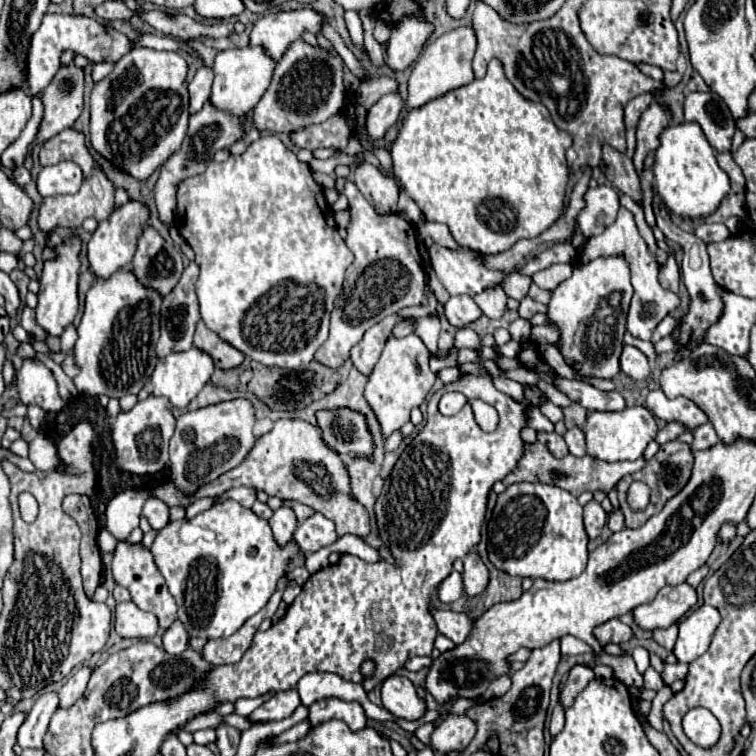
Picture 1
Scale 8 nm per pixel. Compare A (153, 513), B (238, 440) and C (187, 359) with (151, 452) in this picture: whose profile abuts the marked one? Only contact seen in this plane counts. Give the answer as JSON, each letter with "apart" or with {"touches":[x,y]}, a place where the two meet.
{"A":"apart","B":{"touches":[170,440]},"C":{"touches":[163,396]}}

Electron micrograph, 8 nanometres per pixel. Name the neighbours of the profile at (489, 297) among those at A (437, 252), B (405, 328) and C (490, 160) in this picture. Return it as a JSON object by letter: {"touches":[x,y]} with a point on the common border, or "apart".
{"A":{"touches":[485,289]},"B":"apart","C":"apart"}

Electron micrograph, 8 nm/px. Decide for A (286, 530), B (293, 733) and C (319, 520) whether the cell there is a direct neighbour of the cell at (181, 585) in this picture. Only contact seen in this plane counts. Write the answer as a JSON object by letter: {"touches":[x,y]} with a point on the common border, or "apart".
{"A":{"touches":[274,536]},"B":"apart","C":{"touches":[299,546]}}

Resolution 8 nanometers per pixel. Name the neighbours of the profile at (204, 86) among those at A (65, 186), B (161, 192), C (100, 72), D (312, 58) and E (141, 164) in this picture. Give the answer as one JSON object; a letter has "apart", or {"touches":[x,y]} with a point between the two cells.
{"A":"apart","B":{"touches":[201,107]},"C":"apart","D":"apart","E":{"touches":[188,99]}}

